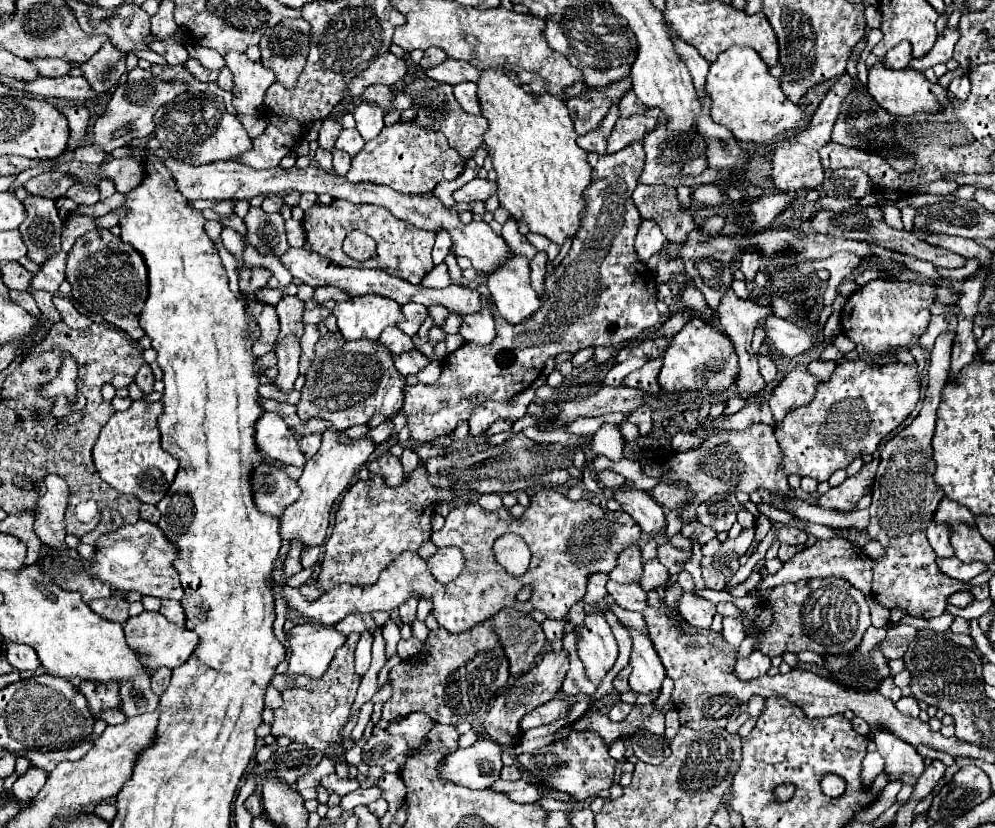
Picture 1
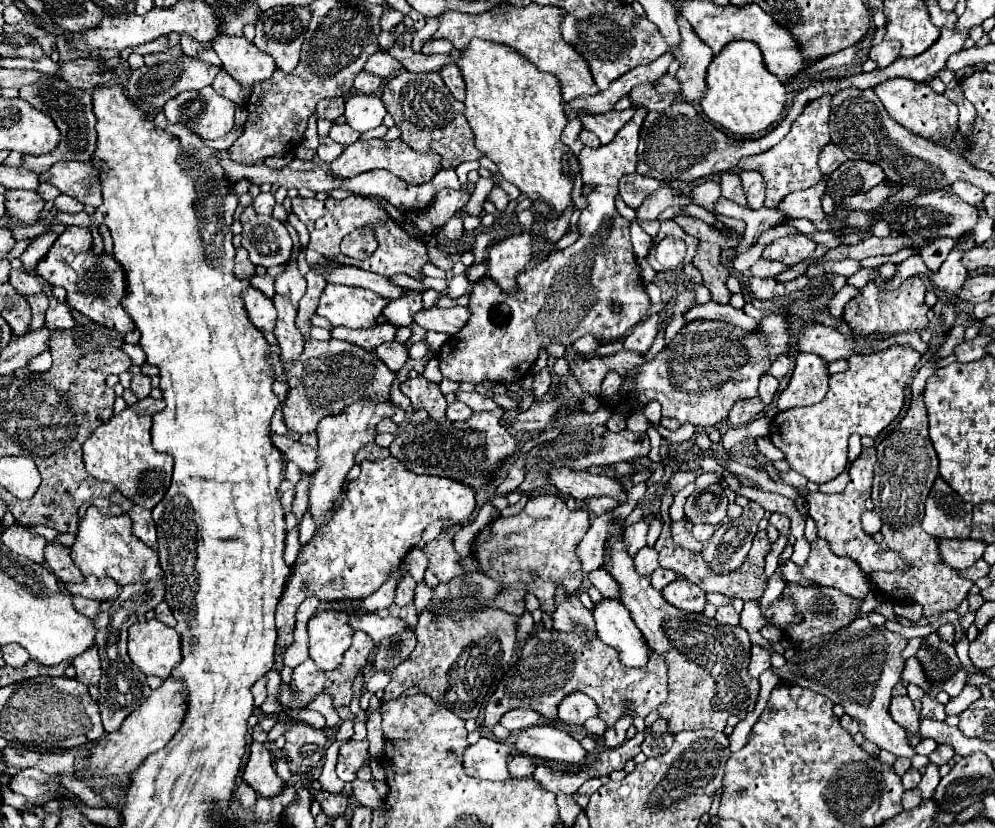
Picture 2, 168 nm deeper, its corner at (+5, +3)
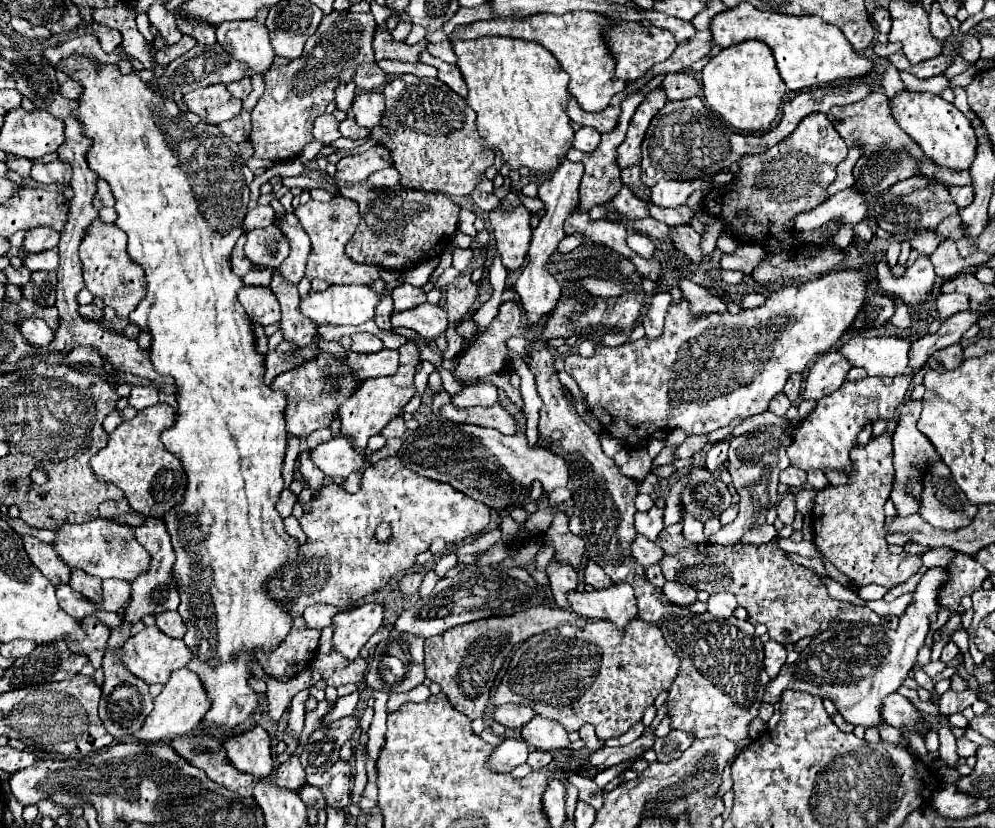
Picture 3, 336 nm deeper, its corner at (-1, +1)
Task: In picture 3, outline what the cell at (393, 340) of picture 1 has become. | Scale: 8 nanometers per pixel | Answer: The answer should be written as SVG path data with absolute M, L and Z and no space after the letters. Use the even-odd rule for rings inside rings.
M359 332L359 334L353 334L353 336L351 336L351 350L353 350L353 352L373 354L373 352L383 350L383 342L381 342L379 336L375 336L375 334Z

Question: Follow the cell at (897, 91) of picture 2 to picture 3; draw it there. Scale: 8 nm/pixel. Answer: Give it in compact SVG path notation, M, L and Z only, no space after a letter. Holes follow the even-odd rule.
M903 92L891 100L891 108L897 124L921 146L929 160L957 172L971 168L977 154L977 136L967 116L959 112L955 104L929 92Z

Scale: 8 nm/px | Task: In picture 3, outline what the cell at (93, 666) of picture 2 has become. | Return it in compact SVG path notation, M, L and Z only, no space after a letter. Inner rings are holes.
M93 612L91 616L85 616L83 620L79 620L83 632L85 632L85 640L77 642L77 646L73 646L71 650L77 654L85 654L89 656L89 662L99 668L105 648L107 648L107 640L109 640L109 626L105 626L103 622L99 622L97 614Z

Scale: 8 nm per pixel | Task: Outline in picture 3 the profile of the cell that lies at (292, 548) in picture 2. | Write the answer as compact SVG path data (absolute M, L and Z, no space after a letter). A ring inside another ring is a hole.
M289 516L289 518L285 518L283 522L285 522L285 528L287 528L287 532L289 532L293 538L297 538L297 540L303 544L305 540L301 540L301 536L305 536L305 532L301 532L301 526L299 526L297 518L295 518L295 516Z

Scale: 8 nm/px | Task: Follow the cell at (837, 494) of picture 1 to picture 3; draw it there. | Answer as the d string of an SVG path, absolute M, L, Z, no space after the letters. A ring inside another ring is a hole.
M883 432L881 436L873 436L865 446L853 446L851 454L849 454L851 464L853 464L851 474L849 474L849 482L845 486L827 486L825 490L817 492L817 498L815 498L815 508L813 508L815 544L817 544L817 548L823 548L823 554L827 554L827 558L831 558L831 562L841 572L845 572L853 582L857 582L859 586L879 584L885 588L895 588L895 586L907 582L923 566L921 556L905 554L905 552L903 554L891 554L887 548L883 506L889 500L891 488L893 488L893 476L895 476L891 440L893 440L893 434Z

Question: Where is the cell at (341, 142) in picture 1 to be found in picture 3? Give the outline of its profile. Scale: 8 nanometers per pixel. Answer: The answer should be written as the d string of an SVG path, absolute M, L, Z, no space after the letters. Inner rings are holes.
M345 118L345 120L341 122L339 130L341 130L341 136L343 136L343 138L353 138L353 140L357 140L357 138L367 138L367 136L369 136L369 130L367 130L367 128L361 128L353 118Z

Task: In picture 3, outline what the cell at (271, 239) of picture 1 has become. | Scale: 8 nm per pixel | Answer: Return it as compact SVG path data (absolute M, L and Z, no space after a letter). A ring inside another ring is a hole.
M271 224L269 228L259 228L247 234L245 254L255 266L275 270L289 256L289 242L281 236L281 230Z

